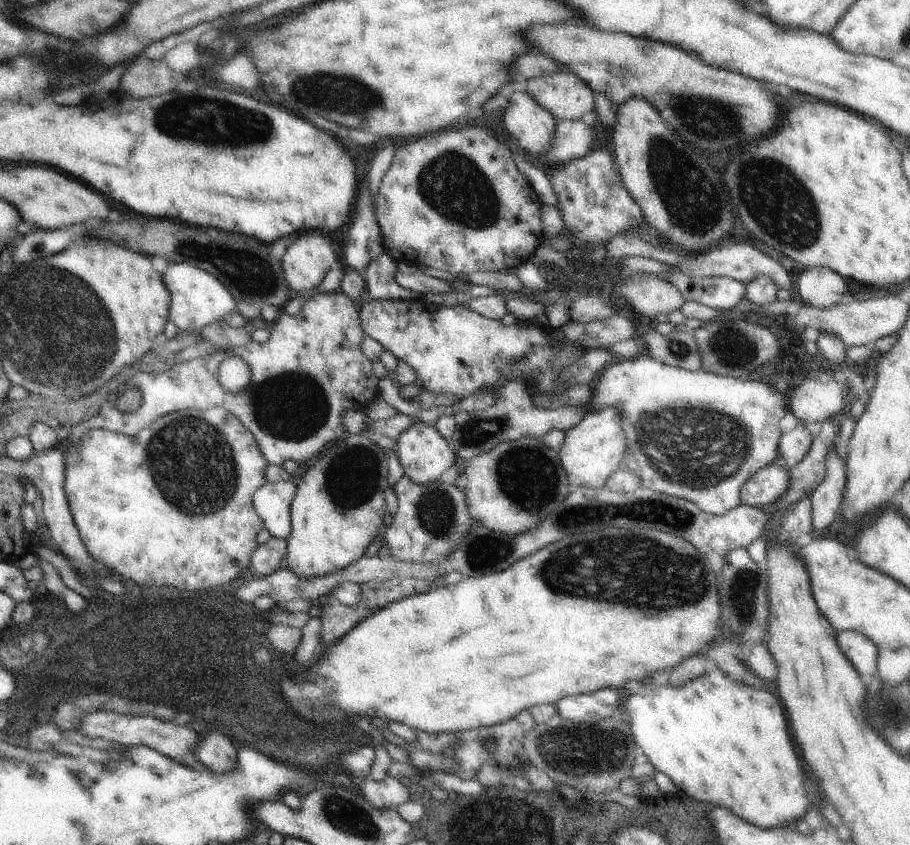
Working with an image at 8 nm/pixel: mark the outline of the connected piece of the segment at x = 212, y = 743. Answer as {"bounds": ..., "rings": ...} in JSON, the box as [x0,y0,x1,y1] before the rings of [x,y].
{"bounds":[196,731,236,772],"rings":[[[218,731],[199,734],[198,754],[196,758],[212,768],[214,772],[232,772],[236,768],[236,748],[228,738]]]}

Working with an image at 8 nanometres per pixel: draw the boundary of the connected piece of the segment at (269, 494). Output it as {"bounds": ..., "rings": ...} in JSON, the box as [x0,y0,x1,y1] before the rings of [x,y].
{"bounds":[253,479,297,539],"rings":[[[292,479],[264,483],[253,496],[258,516],[272,537],[287,539],[291,533],[291,502],[297,484]]]}

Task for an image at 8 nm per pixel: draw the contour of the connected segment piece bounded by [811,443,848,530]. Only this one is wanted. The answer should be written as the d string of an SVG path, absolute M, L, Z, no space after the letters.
M832 443L827 452L825 480L811 494L814 530L828 528L834 522L838 509L842 508L847 481L847 464L847 457L841 458L836 451L836 444Z

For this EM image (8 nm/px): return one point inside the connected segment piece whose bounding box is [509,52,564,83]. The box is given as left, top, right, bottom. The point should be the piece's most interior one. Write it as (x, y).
(531, 65)

